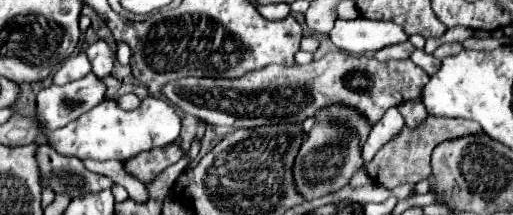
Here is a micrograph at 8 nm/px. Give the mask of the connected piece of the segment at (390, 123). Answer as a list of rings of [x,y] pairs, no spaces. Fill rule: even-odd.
[[[390,107],[390,109],[384,113],[384,117],[382,117],[378,123],[372,125],[372,131],[370,131],[370,135],[368,135],[368,139],[366,139],[364,147],[362,147],[362,157],[364,157],[364,161],[370,161],[370,159],[376,155],[376,151],[378,151],[386,141],[390,141],[402,127],[404,127],[404,117],[400,115],[398,107]]]

